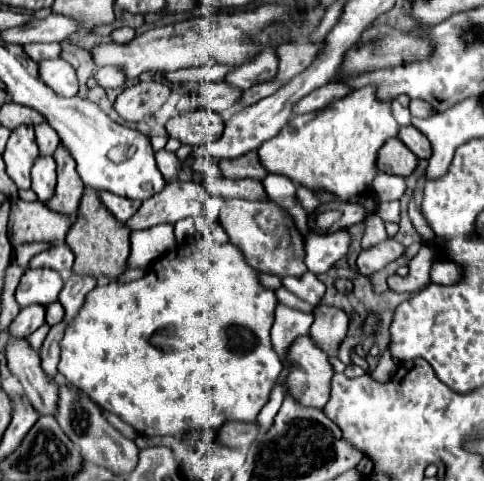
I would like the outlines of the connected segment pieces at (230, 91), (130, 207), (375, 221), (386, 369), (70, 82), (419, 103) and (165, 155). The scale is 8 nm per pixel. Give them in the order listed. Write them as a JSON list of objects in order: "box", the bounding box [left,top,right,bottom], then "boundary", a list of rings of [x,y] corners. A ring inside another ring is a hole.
[{"box":[177,82,241,112],"boundary":[[[203,82],[199,94],[195,92],[193,96],[183,96],[177,102],[177,110],[189,108],[189,106],[199,106],[199,108],[211,108],[215,112],[227,110],[237,106],[241,90],[225,84],[225,82]]]},{"box":[99,190,141,222],"boundary":[[[101,190],[99,192],[101,196],[101,202],[107,206],[107,210],[121,222],[127,222],[141,206],[139,200],[131,200],[131,198],[123,198],[123,196],[117,196],[117,194],[111,194],[107,190]]]},{"box":[361,212,387,248],"boundary":[[[377,212],[369,214],[365,218],[365,234],[363,234],[363,240],[361,240],[361,246],[363,248],[371,248],[375,244],[379,244],[381,240],[385,240],[387,234],[385,234],[385,226],[383,226],[383,220],[377,216]]]},{"box":[371,350,395,382],"boundary":[[[387,350],[387,352],[379,358],[377,368],[371,372],[371,378],[377,380],[377,382],[387,382],[393,372],[395,372],[395,362],[391,360],[391,354],[389,354],[389,350]]]},{"box":[39,58,79,96],"boundary":[[[63,58],[39,62],[39,72],[43,82],[59,96],[77,96],[79,80],[75,68]]]},{"box":[409,100,437,118],"boundary":[[[411,100],[409,110],[411,110],[411,116],[415,116],[415,118],[429,118],[429,116],[433,116],[433,114],[437,112],[437,110],[435,110],[431,104],[427,104],[425,100]]]},{"box":[155,150,181,178],"boundary":[[[161,150],[161,152],[155,152],[155,158],[157,158],[157,166],[159,166],[161,174],[165,174],[165,178],[167,178],[167,174],[179,174],[181,162],[177,160],[177,156],[173,152]]]}]

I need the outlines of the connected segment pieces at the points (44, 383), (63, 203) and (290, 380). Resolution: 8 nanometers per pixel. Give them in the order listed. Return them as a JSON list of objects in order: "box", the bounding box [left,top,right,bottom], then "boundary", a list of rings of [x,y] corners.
[{"box":[7,340,59,416],"boundary":[[[11,340],[7,346],[7,360],[11,372],[19,378],[27,400],[35,410],[55,416],[55,406],[59,402],[59,386],[51,376],[43,374],[39,366],[39,354],[31,350],[27,340]]]},{"box":[45,144,83,214],"boundary":[[[59,144],[55,150],[57,160],[57,188],[55,194],[45,202],[49,210],[55,210],[57,214],[75,214],[79,208],[79,200],[83,194],[83,182],[75,170],[75,160],[71,160],[71,154]]]},{"box":[287,336,333,408],"boundary":[[[309,336],[295,338],[291,350],[287,350],[287,370],[287,394],[301,406],[323,408],[329,400],[329,380],[333,376],[333,368],[327,354],[319,350]]]}]

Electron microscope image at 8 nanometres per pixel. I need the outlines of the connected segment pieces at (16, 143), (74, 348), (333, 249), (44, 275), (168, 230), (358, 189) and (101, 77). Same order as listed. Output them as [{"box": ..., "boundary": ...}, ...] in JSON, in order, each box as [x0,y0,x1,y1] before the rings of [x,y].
[{"box":[3,124,39,190],"boundary":[[[25,124],[17,126],[7,140],[3,160],[7,164],[7,174],[13,178],[13,182],[21,190],[31,188],[29,170],[31,170],[37,156],[39,156],[39,148],[35,142],[33,126],[25,126]]]},{"box":[59,242,283,436],"boundary":[[[209,242],[209,246],[204,246],[203,250],[173,250],[165,254],[161,260],[153,264],[153,268],[139,280],[129,282],[129,284],[117,284],[117,282],[107,282],[95,286],[89,294],[87,300],[77,314],[77,318],[71,322],[71,326],[65,330],[65,338],[61,340],[61,362],[59,362],[59,372],[77,388],[89,394],[93,402],[103,406],[105,410],[117,414],[123,422],[131,424],[137,434],[141,436],[191,436],[197,434],[205,428],[217,430],[225,422],[255,422],[259,410],[267,404],[267,398],[271,390],[275,388],[277,376],[283,370],[281,358],[275,354],[271,340],[269,340],[269,330],[273,326],[273,310],[277,306],[273,290],[267,290],[259,284],[257,280],[257,270],[253,270],[245,260],[243,254],[239,252],[237,246],[230,242],[215,244]]]},{"box":[305,230,349,274],"boundary":[[[347,230],[335,234],[311,232],[305,236],[305,266],[313,274],[327,272],[337,260],[347,254],[349,234]]]},{"box":[17,268,63,306],"boundary":[[[29,268],[17,286],[17,302],[19,306],[31,306],[31,304],[47,306],[51,302],[57,302],[61,286],[63,278],[59,272],[51,268],[39,268],[39,270]]]},{"box":[127,224,175,268],"boundary":[[[159,224],[147,230],[133,230],[127,268],[147,268],[157,258],[161,258],[165,250],[173,248],[175,248],[173,224]]]},{"box":[257,86,399,200],"boundary":[[[365,86],[351,90],[319,112],[293,116],[287,128],[263,142],[257,152],[269,172],[285,174],[311,190],[329,190],[341,200],[349,200],[355,194],[371,192],[377,150],[387,138],[397,136],[397,130],[399,124],[391,114],[391,100],[379,102],[375,86]]]},{"box":[95,68,127,88],"boundary":[[[99,68],[95,72],[95,78],[97,78],[99,86],[103,86],[103,88],[117,88],[127,82],[125,76],[117,68]]]}]

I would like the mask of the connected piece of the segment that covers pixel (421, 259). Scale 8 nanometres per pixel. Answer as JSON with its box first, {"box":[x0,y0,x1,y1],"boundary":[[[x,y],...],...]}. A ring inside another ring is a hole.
{"box":[387,244,435,292],"boundary":[[[424,244],[417,255],[409,260],[409,276],[401,278],[401,276],[391,276],[387,282],[391,286],[393,292],[417,292],[423,286],[427,286],[430,282],[430,268],[434,261],[435,252],[433,249]]]}

